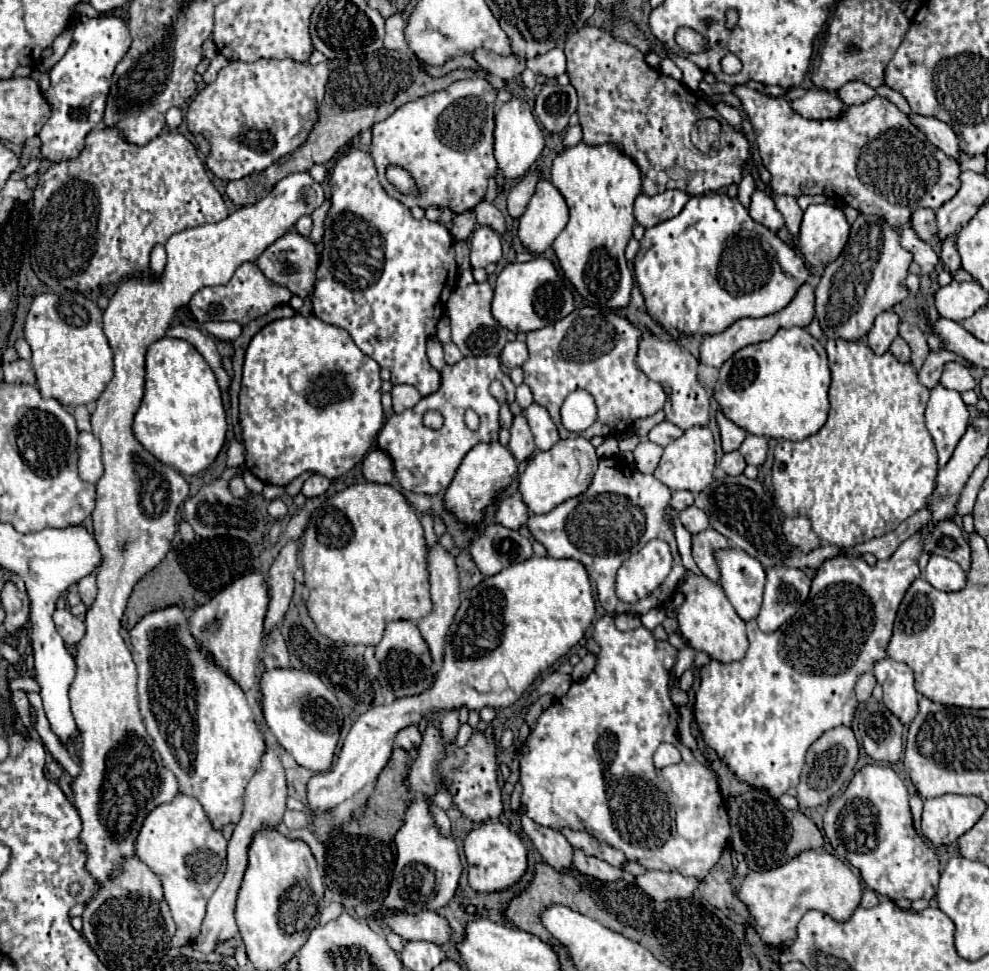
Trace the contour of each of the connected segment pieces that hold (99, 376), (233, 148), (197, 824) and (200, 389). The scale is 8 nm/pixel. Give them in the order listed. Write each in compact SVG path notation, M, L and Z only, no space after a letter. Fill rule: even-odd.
M43 293L35 297L31 303L31 309L25 319L25 339L31 347L31 365L37 375L37 387L39 393L47 399L53 397L61 405L85 405L91 401L97 401L97 397L103 393L107 381L111 381L113 373L113 355L111 347L107 343L107 337L103 333L103 323L101 323L101 309L87 299L81 293L65 293L65 295L53 295L53 293Z
M259 59L253 63L231 61L217 75L217 81L201 89L189 103L187 125L193 135L201 133L209 145L211 153L207 155L207 167L219 179L241 179L253 171L263 171L283 155L293 153L305 141L309 131L319 121L319 107L325 97L325 85L329 79L327 63L311 65L293 59Z
M177 793L173 801L157 805L145 817L135 841L135 855L145 861L163 883L165 901L177 925L177 931L171 939L173 947L191 945L199 935L207 901L223 879L223 871L227 867L225 849L225 837L211 825L205 809L195 797Z
M163 337L149 347L145 397L133 421L133 433L153 457L183 475L205 471L219 455L227 433L221 391L201 353L185 339Z

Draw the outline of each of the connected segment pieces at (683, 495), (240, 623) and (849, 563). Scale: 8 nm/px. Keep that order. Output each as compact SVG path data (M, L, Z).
M673 491L671 493L671 507L675 511L683 511L693 503L693 493L691 491Z
M251 571L241 575L223 591L219 591L209 603L201 605L189 617L191 633L201 641L201 645L217 659L217 663L231 673L243 691L257 683L257 659L263 641L263 619L269 605L267 577L261 571Z
M915 531L905 539L897 551L875 565L865 565L861 557L833 557L823 561L811 585L809 601L801 605L785 625L773 633L763 633L757 621L747 623L749 649L741 661L721 663L709 661L701 667L703 679L695 693L693 715L701 729L703 741L717 753L723 765L743 783L765 789L771 797L781 797L789 787L797 787L801 769L805 765L805 753L813 741L825 731L845 725L851 727L857 699L855 681L861 673L871 671L871 665L885 659L887 643L891 639L893 621L909 585L919 577L919 557L923 553L923 541L927 531Z

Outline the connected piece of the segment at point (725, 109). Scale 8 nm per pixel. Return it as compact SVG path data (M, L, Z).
M717 103L717 105L713 105L713 107L715 107L715 111L717 111L731 127L735 127L737 131L743 131L741 113L739 113L735 107L729 107L729 105L725 105L725 103Z

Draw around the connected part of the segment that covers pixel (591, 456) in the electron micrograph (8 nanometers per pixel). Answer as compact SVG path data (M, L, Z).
M585 437L559 439L551 449L535 451L527 461L525 471L519 475L519 493L523 497L523 503L531 513L541 515L551 511L555 505L577 497L589 487L597 469L597 461L599 459L595 455L595 447Z

